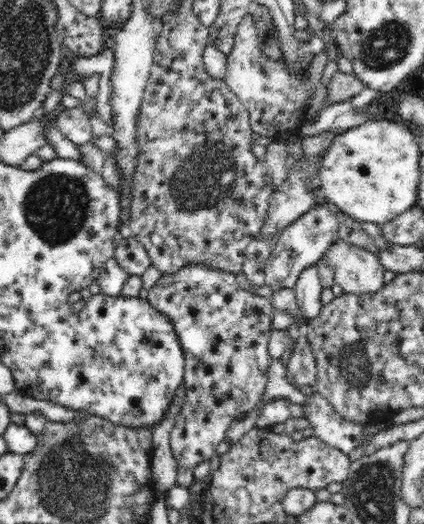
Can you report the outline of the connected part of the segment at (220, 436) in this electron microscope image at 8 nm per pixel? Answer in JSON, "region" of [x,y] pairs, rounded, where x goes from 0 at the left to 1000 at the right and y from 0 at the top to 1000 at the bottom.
{"region":[[[476,500],[467,502],[443,502],[434,504],[425,515],[406,519],[406,523],[387,523],[375,532],[373,538],[349,552],[349,576],[368,590],[373,595],[389,599],[406,615],[415,639],[420,639],[420,653],[425,655],[425,666],[429,666],[429,676],[434,677],[434,729],[439,729],[439,750],[436,765],[427,779],[427,788],[422,790],[420,802],[415,803],[415,813],[406,819],[401,834],[401,855],[406,857],[406,868],[420,884],[420,905],[417,905],[417,924],[432,929],[446,931],[453,926],[453,897],[462,885],[481,882],[481,878],[495,878],[505,868],[509,868],[509,851],[528,840],[528,826],[538,821],[542,809],[561,800],[571,800],[578,792],[594,786],[599,775],[611,763],[618,750],[625,748],[625,739],[632,727],[632,704],[642,695],[644,683],[632,668],[632,655],[639,634],[644,626],[639,624],[639,599],[646,592],[646,584],[639,574],[639,567],[620,567],[608,563],[594,563],[575,555],[557,536],[557,525],[509,515],[495,508],[481,506]]]}

